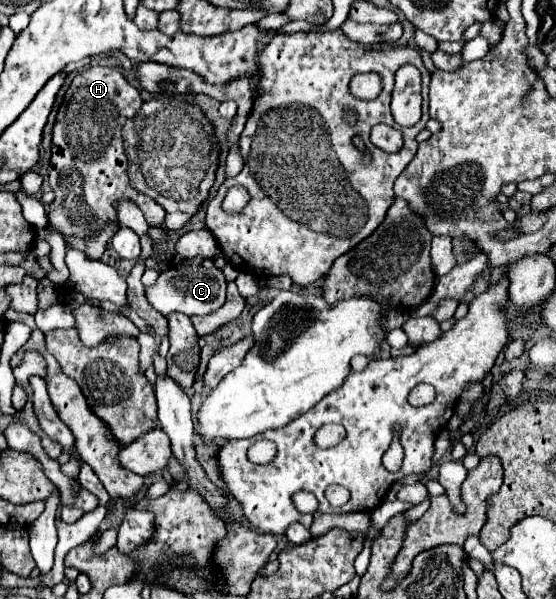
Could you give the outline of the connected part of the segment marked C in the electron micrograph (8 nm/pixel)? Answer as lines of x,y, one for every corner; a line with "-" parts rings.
202,265
194,267
170,267
164,269
156,281
154,287
146,289
146,297
150,305
160,311
162,315
168,315
172,311
184,313
184,315
208,315
224,305
226,299
226,277
220,269
206,269

